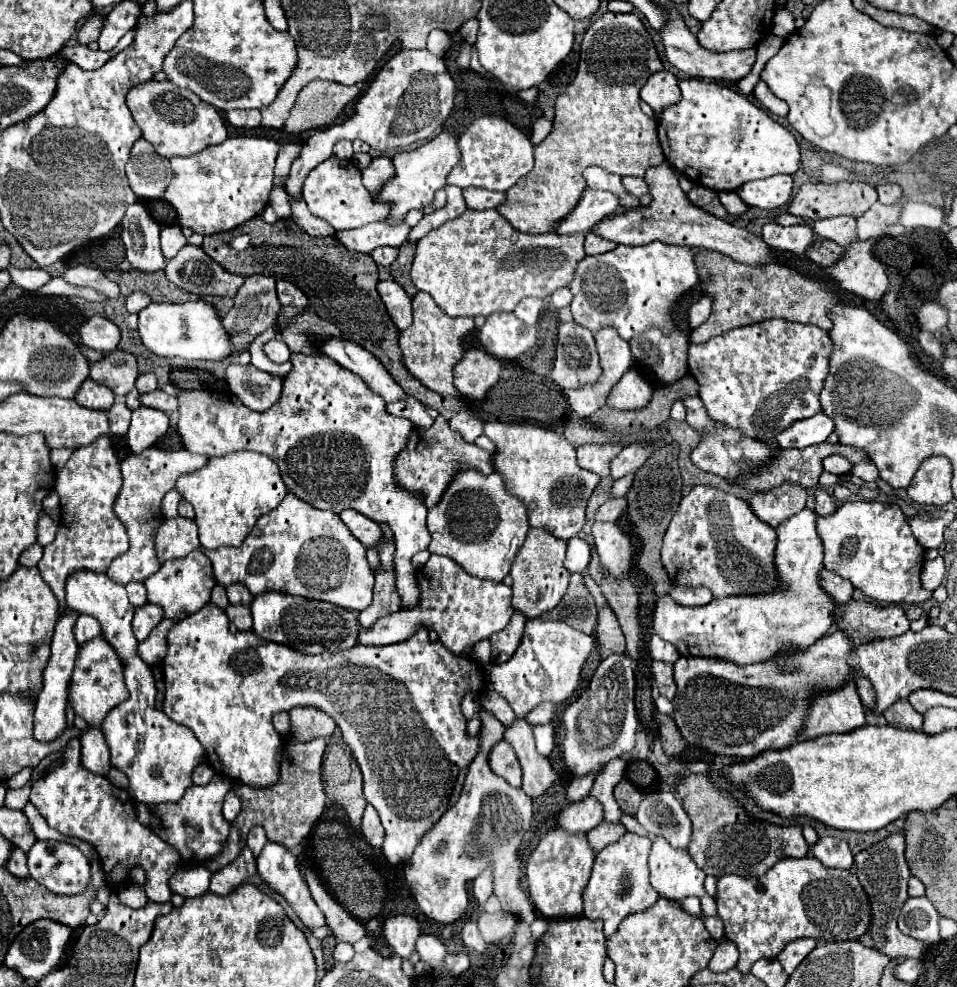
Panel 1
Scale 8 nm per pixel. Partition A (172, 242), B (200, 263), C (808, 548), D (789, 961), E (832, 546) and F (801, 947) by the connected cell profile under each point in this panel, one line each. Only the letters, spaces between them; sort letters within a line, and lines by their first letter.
A
B
C
D F
E

